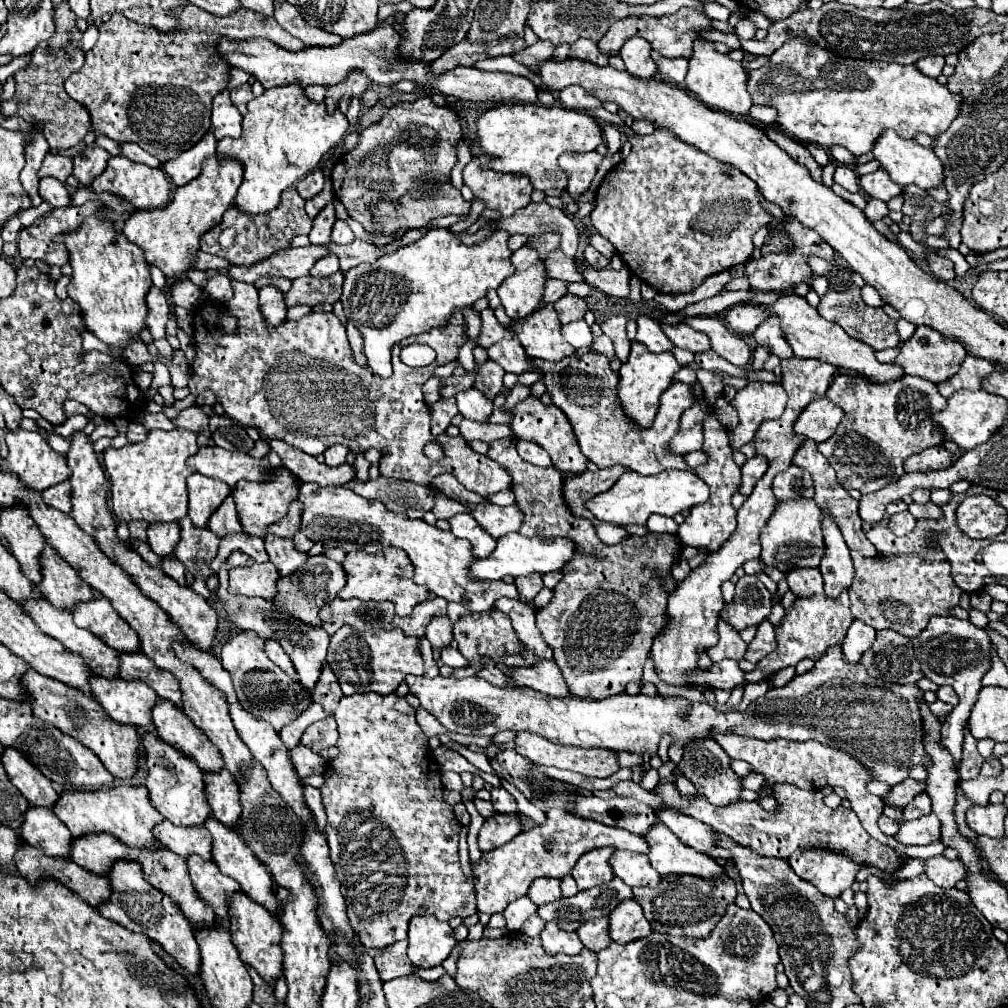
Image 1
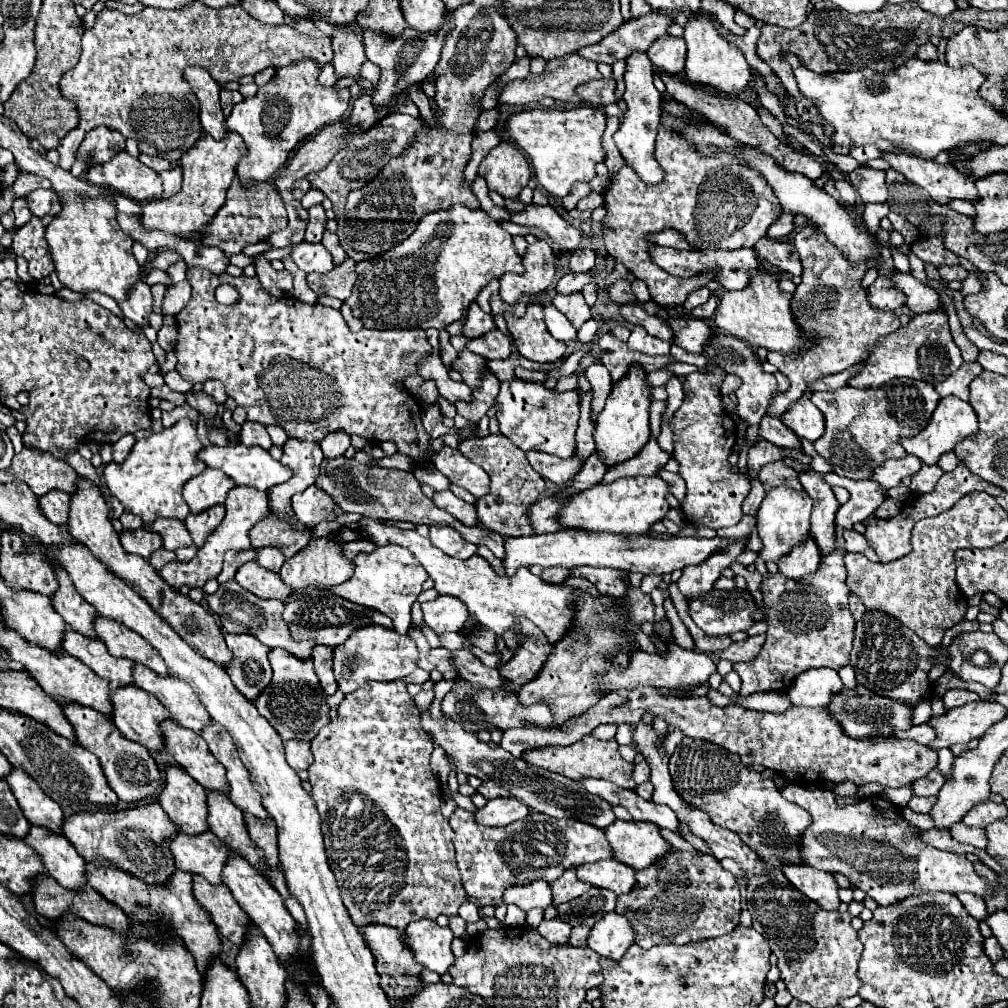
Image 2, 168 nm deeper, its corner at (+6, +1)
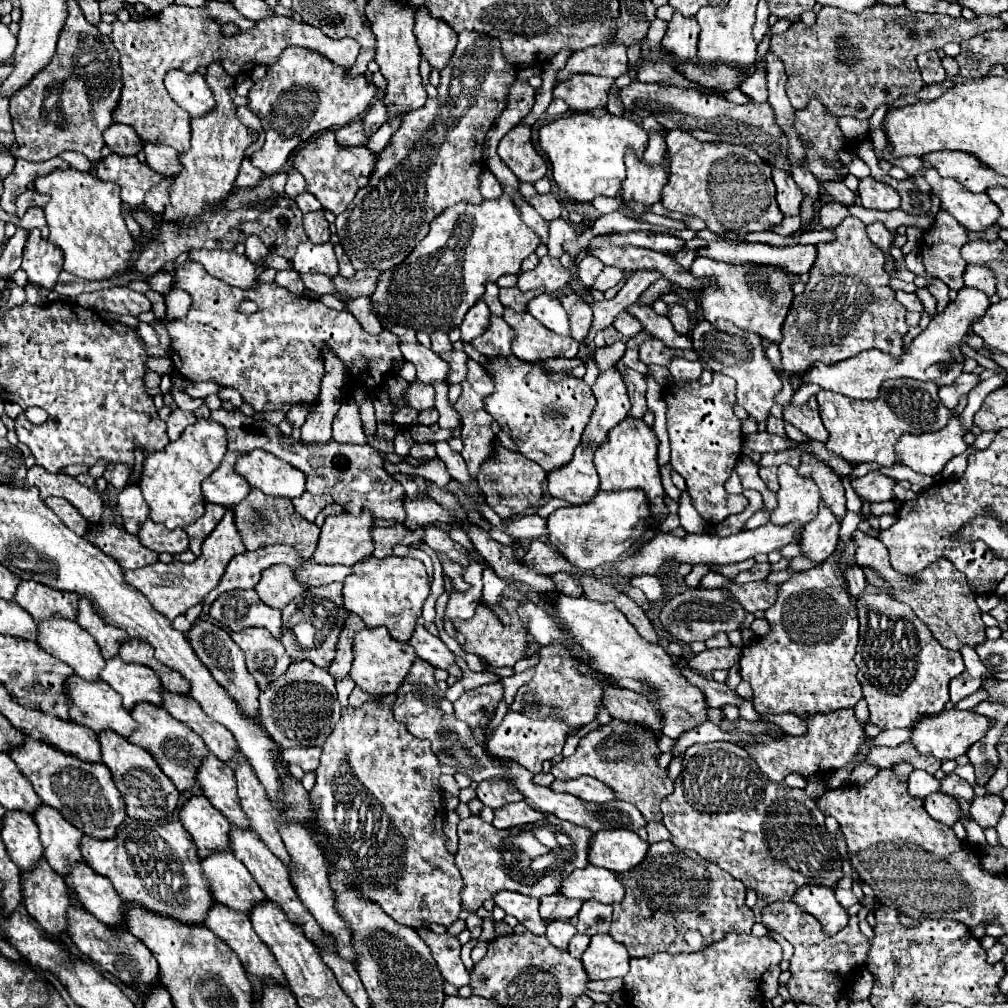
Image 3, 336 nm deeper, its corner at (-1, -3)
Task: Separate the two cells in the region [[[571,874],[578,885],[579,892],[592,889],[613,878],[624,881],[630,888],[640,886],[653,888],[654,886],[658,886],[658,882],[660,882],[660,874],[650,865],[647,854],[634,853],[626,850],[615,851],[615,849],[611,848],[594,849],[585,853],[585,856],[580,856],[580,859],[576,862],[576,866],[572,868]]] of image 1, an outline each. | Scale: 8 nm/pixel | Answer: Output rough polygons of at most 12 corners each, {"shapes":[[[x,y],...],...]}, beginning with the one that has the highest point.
{"shapes":[[[615,849],[580,856],[571,872],[579,892],[614,878]],[[615,851],[614,878],[630,888],[653,888],[660,874],[647,854]]]}

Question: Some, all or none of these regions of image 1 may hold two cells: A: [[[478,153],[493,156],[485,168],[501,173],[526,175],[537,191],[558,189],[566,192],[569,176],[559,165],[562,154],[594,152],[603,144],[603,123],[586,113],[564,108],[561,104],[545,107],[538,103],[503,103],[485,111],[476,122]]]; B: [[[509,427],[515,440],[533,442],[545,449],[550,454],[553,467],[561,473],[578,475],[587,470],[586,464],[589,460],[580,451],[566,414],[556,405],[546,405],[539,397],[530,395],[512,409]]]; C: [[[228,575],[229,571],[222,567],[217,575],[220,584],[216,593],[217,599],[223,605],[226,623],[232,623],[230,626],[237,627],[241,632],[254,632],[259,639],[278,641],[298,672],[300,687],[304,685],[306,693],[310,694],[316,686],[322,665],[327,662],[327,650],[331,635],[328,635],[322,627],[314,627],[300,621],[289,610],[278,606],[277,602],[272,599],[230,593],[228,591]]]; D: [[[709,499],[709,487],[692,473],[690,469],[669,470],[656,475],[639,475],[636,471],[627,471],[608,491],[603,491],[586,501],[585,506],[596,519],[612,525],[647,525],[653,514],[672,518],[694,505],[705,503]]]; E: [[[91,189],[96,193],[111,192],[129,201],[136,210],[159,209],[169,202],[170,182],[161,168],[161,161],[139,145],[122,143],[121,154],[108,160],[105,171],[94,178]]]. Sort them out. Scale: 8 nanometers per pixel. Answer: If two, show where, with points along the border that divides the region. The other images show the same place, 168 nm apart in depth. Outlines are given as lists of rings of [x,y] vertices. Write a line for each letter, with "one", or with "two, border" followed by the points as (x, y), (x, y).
A: one
B: one
C: one
D: one
E: two, border (121, 154), (137, 162), (160, 168)

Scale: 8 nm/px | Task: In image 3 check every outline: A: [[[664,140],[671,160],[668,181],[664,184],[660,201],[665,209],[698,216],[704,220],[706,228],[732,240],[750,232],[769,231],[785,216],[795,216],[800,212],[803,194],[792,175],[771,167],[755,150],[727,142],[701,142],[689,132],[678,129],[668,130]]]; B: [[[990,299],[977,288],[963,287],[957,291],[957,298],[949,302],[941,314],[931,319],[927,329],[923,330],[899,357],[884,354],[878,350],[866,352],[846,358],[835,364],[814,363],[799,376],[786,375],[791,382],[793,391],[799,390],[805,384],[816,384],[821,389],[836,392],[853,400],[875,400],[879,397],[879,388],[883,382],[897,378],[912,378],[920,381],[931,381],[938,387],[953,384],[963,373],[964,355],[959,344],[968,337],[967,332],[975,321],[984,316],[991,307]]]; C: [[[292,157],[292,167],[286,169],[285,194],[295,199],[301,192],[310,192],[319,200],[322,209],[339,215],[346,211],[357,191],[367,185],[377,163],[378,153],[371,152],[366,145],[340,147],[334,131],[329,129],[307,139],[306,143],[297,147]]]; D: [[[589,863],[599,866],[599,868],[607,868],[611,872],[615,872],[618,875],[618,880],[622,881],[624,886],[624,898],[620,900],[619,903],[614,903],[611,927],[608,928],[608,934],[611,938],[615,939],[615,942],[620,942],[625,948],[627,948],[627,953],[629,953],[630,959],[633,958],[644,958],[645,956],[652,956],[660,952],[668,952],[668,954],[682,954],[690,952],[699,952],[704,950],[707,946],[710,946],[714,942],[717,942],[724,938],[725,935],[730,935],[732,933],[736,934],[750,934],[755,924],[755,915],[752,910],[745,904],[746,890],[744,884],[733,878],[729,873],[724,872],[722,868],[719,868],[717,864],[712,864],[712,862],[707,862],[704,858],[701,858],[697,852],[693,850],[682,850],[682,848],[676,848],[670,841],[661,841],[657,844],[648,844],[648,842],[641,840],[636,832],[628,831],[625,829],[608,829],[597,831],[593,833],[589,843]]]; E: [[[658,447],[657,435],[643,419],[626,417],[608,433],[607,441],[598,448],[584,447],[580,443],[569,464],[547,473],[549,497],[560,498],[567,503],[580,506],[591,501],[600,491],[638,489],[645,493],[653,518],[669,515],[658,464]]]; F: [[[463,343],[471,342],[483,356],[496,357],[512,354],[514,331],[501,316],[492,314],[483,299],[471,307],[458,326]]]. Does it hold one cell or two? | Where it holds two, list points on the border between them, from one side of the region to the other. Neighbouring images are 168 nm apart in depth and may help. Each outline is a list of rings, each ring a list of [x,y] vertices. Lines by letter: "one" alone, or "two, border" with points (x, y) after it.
A: two, border (772, 167), (771, 178), (775, 186), (776, 204), (783, 217)
B: one
C: two, border (292, 167), (304, 179), (304, 188), (306, 190)
D: two, border (650, 845), (641, 861), (635, 867), (617, 874)
E: two, border (596, 448), (593, 454), (593, 462), (599, 478), (600, 490)
F: two, border (490, 313), (486, 329), (471, 342)

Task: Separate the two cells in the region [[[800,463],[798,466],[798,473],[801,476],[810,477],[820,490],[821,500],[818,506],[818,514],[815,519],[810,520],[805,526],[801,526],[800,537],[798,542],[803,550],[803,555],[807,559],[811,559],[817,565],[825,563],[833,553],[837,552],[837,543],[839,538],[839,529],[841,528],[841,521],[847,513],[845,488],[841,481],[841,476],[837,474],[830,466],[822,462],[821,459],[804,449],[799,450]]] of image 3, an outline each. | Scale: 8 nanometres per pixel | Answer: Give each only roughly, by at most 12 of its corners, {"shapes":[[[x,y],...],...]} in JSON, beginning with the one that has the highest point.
{"shapes":[[[799,450],[798,473],[810,477],[824,504],[842,521],[847,513],[841,476]],[[821,499],[801,526],[803,555],[817,565],[838,550],[841,521]]]}

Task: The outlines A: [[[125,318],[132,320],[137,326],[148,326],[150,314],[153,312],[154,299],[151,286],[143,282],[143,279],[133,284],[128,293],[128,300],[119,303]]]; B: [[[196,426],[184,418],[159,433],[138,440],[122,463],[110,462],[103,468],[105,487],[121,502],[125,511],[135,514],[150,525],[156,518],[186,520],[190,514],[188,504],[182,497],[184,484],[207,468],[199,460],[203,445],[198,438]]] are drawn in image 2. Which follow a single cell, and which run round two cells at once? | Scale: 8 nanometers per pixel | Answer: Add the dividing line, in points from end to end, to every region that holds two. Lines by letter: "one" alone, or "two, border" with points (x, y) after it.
A: one
B: one

